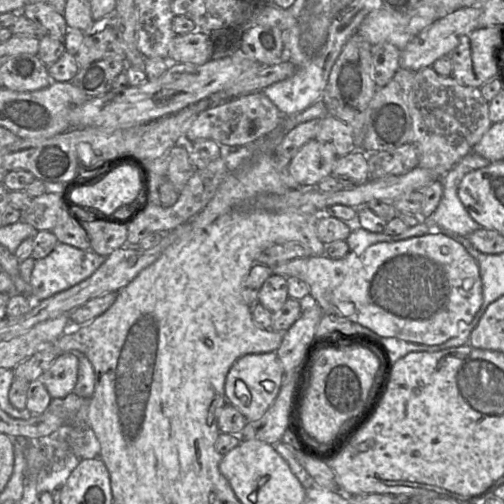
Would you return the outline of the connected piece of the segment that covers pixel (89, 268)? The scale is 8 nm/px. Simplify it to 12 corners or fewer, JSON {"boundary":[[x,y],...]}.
{"boundary":[[58,241],[20,262],[40,301],[87,279],[104,256]]}

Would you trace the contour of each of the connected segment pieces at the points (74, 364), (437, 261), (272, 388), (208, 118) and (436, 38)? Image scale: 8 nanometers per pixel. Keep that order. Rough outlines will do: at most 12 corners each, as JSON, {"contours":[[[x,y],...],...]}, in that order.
{"contours":[[[63,353],[38,378],[51,398],[73,392],[76,353]],[[442,233],[309,256],[324,314],[439,345],[483,303],[478,263]],[[276,352],[247,354],[230,368],[227,403],[259,420],[284,370]],[[256,91],[203,111],[185,136],[240,147],[285,116]],[[480,5],[436,20],[406,45],[400,67],[417,72],[449,56],[479,27]]]}

